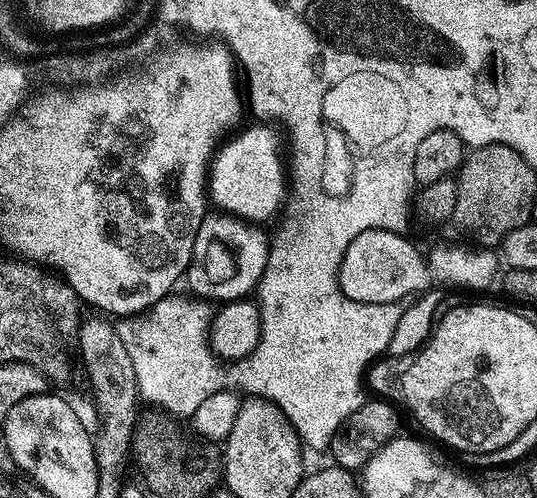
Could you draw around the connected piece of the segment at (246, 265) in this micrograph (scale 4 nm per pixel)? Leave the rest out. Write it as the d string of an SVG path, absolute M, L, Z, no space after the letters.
M231 215L205 216L195 236L191 261L184 276L188 290L195 298L213 303L241 300L257 288L268 262L270 248L263 233L255 226Z

